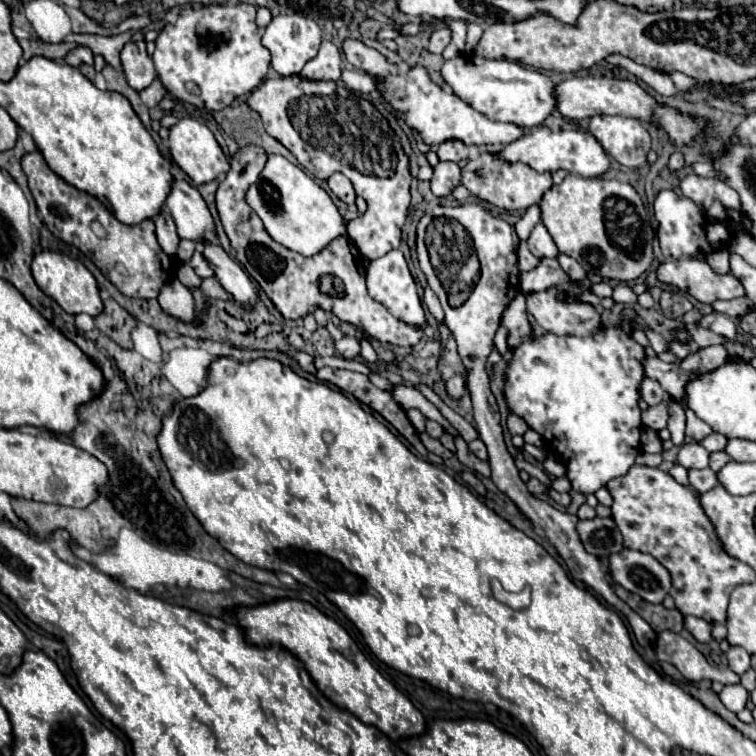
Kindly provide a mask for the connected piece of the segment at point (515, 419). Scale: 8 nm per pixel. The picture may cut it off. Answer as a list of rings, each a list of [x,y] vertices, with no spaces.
[[[509,415],[509,419],[507,419],[507,427],[509,427],[509,431],[513,433],[513,435],[523,435],[529,427],[527,427],[527,423],[519,417],[519,415]]]

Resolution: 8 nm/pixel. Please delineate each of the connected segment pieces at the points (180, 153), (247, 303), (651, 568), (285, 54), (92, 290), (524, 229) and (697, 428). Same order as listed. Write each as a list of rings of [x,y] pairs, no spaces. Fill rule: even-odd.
[[[185,117],[177,125],[173,125],[169,131],[171,131],[171,135],[169,135],[169,151],[171,151],[171,157],[191,177],[191,181],[195,185],[209,183],[209,181],[217,179],[221,173],[227,173],[229,171],[227,157],[221,151],[215,135],[209,131],[207,125],[195,121],[191,117]]]
[[[203,241],[203,257],[215,271],[215,277],[219,279],[223,289],[229,291],[239,305],[251,309],[253,301],[257,299],[257,289],[245,275],[245,271],[223,251],[223,247],[211,241]]]
[[[623,549],[621,553],[609,555],[609,571],[611,571],[611,579],[615,583],[623,585],[627,591],[639,595],[641,599],[645,599],[649,603],[663,603],[663,599],[667,597],[667,593],[671,589],[669,571],[665,571],[665,567],[657,559],[653,559],[651,555],[645,555],[641,551]]]
[[[279,15],[267,25],[263,33],[263,45],[271,51],[271,65],[279,75],[297,75],[303,69],[303,65],[317,55],[321,45],[321,29],[309,17]]]
[[[41,251],[33,257],[31,263],[31,271],[33,271],[33,279],[35,283],[41,287],[41,291],[45,295],[49,295],[51,299],[55,299],[63,311],[77,315],[77,313],[87,313],[91,317],[97,317],[103,311],[103,303],[99,297],[99,289],[97,289],[97,281],[95,277],[89,273],[89,269],[63,255],[63,253],[55,253],[55,251]]]
[[[531,205],[525,215],[519,219],[519,223],[515,225],[515,229],[519,229],[519,239],[521,241],[527,241],[529,233],[533,231],[533,227],[541,221],[541,211],[539,211],[539,205]]]
[[[687,409],[687,429],[685,435],[693,441],[703,441],[707,435],[711,433],[711,427],[707,423],[703,423],[693,411]]]

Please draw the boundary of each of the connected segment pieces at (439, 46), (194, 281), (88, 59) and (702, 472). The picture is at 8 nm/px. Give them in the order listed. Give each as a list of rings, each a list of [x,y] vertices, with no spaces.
[[[449,29],[433,31],[431,33],[431,41],[429,41],[429,51],[431,53],[441,53],[447,47],[449,41],[451,41],[451,31]]]
[[[184,263],[179,268],[177,277],[185,287],[199,287],[201,285],[201,279],[195,275],[195,271],[189,263]]]
[[[75,47],[73,51],[69,51],[69,55],[65,55],[65,63],[73,67],[79,67],[83,63],[93,65],[93,53],[87,47]]]
[[[707,467],[707,469],[689,469],[689,485],[699,491],[705,493],[709,489],[713,489],[715,485],[719,485],[717,475]]]

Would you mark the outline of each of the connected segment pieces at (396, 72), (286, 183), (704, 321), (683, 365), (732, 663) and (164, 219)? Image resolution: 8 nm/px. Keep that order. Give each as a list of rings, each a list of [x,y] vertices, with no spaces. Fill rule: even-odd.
[[[345,39],[343,53],[353,67],[381,79],[377,89],[383,91],[389,103],[401,111],[407,125],[411,129],[417,129],[423,135],[423,141],[427,145],[439,145],[447,139],[459,139],[465,145],[505,147],[523,135],[523,129],[517,127],[515,123],[501,123],[501,121],[487,119],[485,115],[469,107],[465,101],[461,101],[455,93],[443,91],[439,85],[435,85],[429,79],[429,73],[423,67],[399,69],[397,65],[391,65],[379,51],[363,45],[363,41],[357,41],[357,39]]]
[[[269,155],[259,181],[247,191],[247,203],[261,217],[267,233],[277,243],[301,255],[315,255],[329,241],[347,233],[343,217],[339,215],[327,191],[283,155]]]
[[[711,313],[711,315],[705,315],[699,319],[699,325],[717,333],[717,335],[723,335],[725,339],[729,341],[737,341],[737,327],[735,327],[735,321],[723,313]]]
[[[709,345],[691,351],[679,363],[663,363],[657,357],[645,357],[645,377],[655,379],[673,399],[684,404],[687,381],[721,367],[727,359],[729,353],[725,345]]]
[[[729,647],[725,655],[729,661],[729,669],[737,675],[743,675],[749,669],[749,653],[743,647]]]
[[[163,207],[161,215],[157,215],[157,219],[153,219],[153,223],[157,227],[157,241],[163,247],[163,251],[167,255],[175,255],[177,245],[179,245],[179,235],[177,235],[175,223],[173,223],[173,219],[169,215],[169,209]]]

